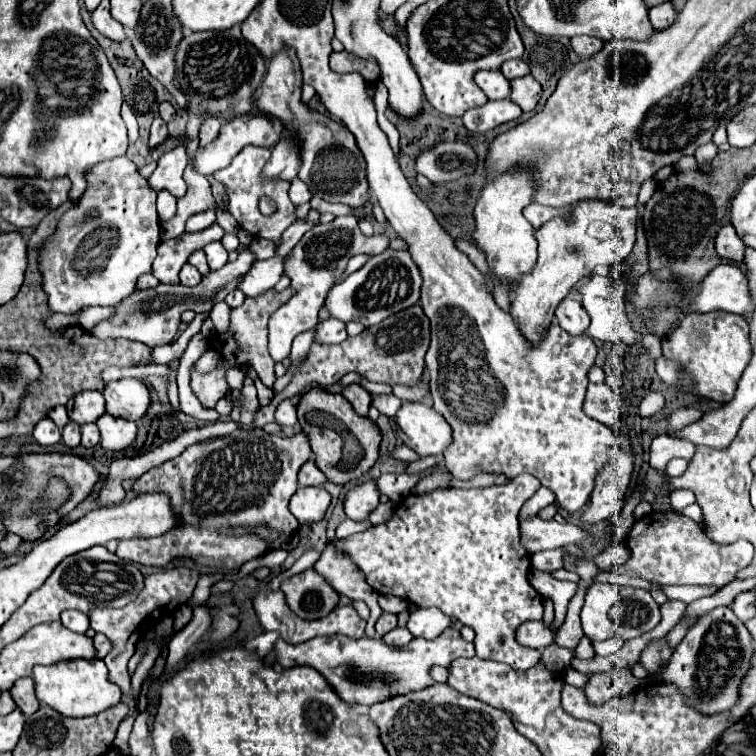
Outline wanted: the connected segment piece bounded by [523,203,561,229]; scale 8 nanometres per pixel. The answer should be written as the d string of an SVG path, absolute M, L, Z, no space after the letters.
M531 203L523 209L525 219L533 225L533 229L539 229L543 223L547 223L549 219L553 219L555 215L561 215L559 209L555 207L547 207L547 205L539 205L539 203Z

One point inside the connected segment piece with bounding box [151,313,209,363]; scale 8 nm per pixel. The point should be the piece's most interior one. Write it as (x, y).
(168, 353)

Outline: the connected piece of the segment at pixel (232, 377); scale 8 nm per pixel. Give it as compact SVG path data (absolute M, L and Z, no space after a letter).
M231 367L231 369L227 369L225 377L227 377L227 383L229 383L231 389L241 389L241 387L243 387L243 377L245 377L245 373L243 373L241 369Z

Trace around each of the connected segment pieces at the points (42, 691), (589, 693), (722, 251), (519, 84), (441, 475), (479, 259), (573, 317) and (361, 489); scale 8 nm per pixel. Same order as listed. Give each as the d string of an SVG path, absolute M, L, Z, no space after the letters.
M101 659L61 661L47 667L39 665L33 669L33 681L35 681L37 699L67 717L97 715L121 701L121 691L119 687L115 687L115 683L107 679L107 667Z
M612 668L607 672L589 673L583 693L589 703L603 705L619 695L627 695L627 693L637 691L641 685L643 685L641 679L633 677L630 669Z
M725 225L715 239L715 249L723 259L731 259L735 263L743 261L743 253L745 253L745 243L739 239L737 231L733 225Z
M525 75L523 79L511 81L511 95L509 99L517 103L523 111L533 111L537 101L541 99L541 85L531 75Z
M439 463L431 469L429 475L419 479L419 483L415 485L415 493L421 495L421 493L433 491L433 489L447 489L447 487L451 487L451 479L453 479L453 475L445 469L443 463Z
M455 241L457 243L457 247L461 249L461 251L465 251L467 255L469 255L469 259L479 267L479 271L481 273L487 273L487 263L485 263L485 255L483 255L483 251L475 245L475 243L469 243L469 241Z
M568 296L561 302L555 311L555 317L569 335L585 335L589 323L587 311L583 311L583 305L572 297Z
M373 481L353 487L345 497L345 515L353 521L367 521L371 511L379 505L379 489Z

